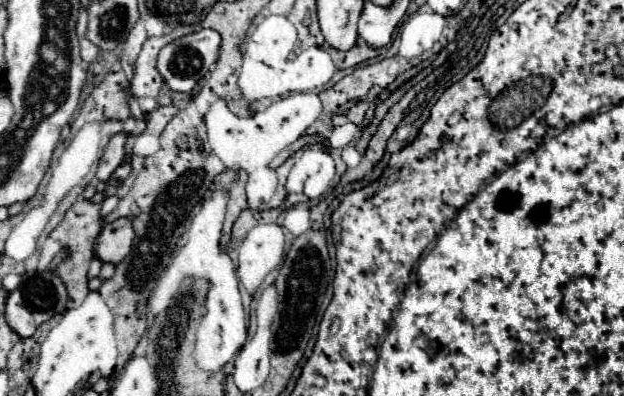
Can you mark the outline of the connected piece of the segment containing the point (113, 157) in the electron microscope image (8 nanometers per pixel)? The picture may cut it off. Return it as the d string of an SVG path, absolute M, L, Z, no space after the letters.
M119 132L119 134L115 134L111 140L109 140L109 144L107 144L107 148L105 148L105 152L103 152L103 156L101 156L101 162L99 162L99 168L97 168L97 174L95 174L95 178L97 180L101 180L101 182L107 182L109 178L111 178L111 174L115 172L115 168L121 164L121 160L123 160L123 152L125 152L125 132Z

